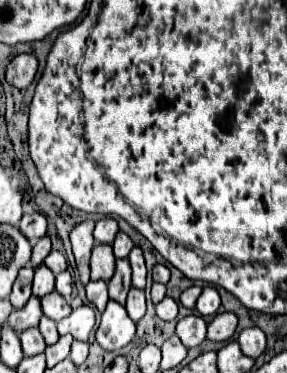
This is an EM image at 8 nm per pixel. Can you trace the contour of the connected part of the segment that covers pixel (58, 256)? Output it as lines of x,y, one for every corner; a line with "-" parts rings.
51,251
47,257
45,257
45,265
53,271
53,273
61,273
67,269
67,259
63,253
59,251

